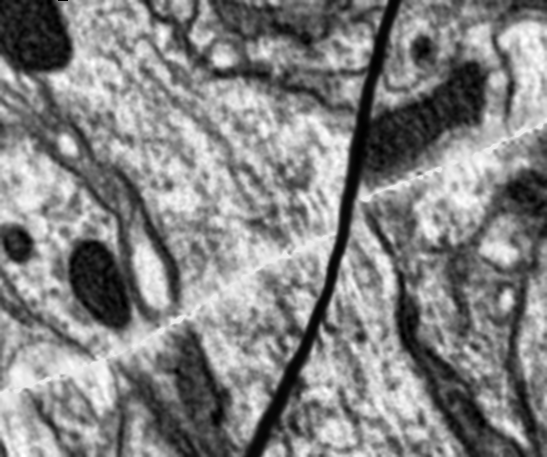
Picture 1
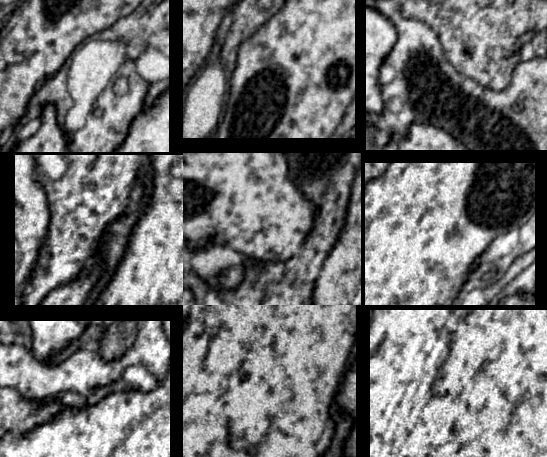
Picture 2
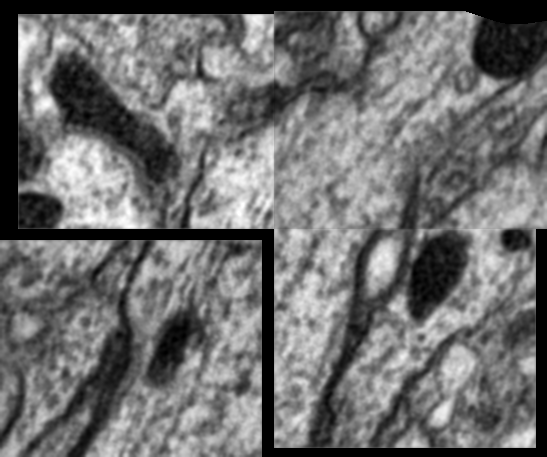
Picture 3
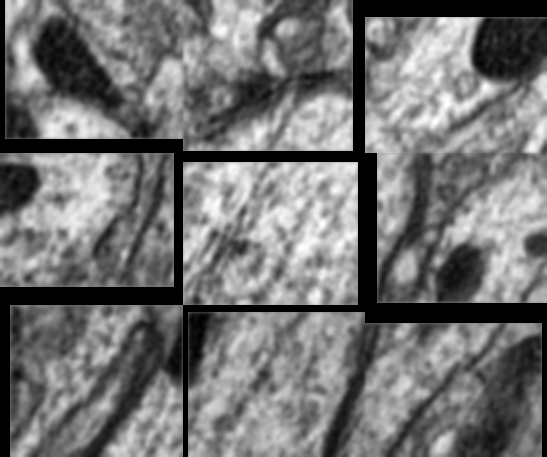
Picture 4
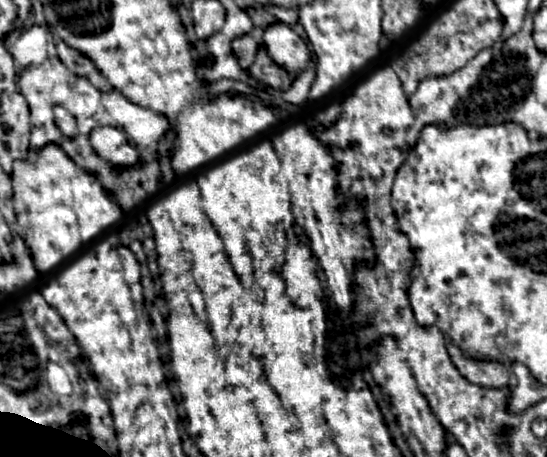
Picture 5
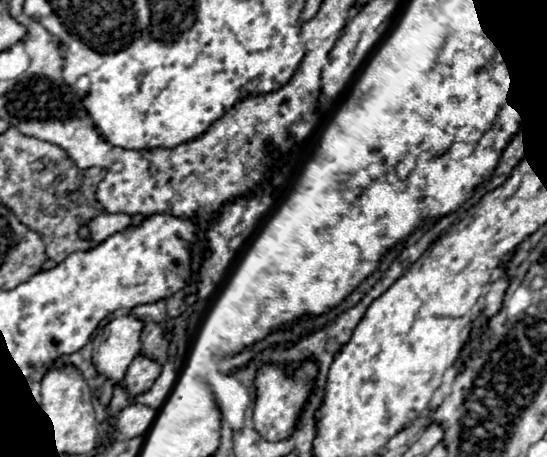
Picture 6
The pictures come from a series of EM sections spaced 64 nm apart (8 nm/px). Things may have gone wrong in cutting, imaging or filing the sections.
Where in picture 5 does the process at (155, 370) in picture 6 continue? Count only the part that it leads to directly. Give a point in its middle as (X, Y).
(244, 49)

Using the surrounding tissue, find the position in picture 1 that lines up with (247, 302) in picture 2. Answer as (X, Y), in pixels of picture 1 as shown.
(469, 296)

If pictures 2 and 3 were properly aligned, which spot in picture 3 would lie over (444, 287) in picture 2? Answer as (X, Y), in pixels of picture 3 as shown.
(455, 136)

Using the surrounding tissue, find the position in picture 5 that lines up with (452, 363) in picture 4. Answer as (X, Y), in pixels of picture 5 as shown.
(58, 294)

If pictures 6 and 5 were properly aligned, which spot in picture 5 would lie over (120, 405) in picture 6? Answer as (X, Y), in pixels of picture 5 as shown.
(225, 15)

